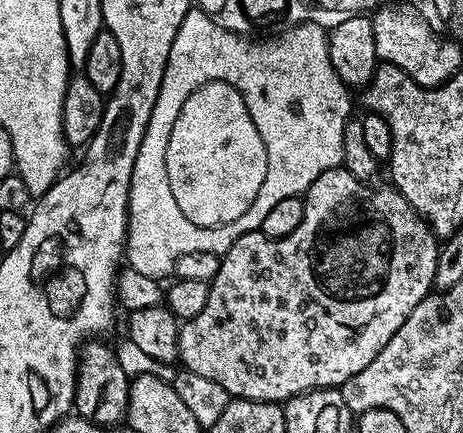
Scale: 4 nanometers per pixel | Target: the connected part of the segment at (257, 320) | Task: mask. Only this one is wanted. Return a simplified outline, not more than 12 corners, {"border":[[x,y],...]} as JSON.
{"border":[[342,166],[227,245],[179,360],[279,404],[361,374],[440,241]]}

